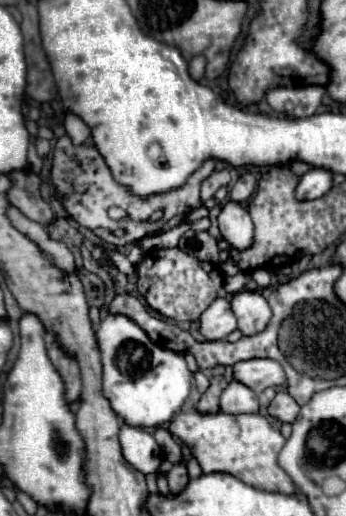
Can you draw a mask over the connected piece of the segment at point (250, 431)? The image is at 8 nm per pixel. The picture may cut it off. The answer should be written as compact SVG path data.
M198 411L178 413L170 423L170 433L176 435L198 459L202 473L224 471L246 485L252 485L262 491L292 495L296 491L294 483L286 475L286 471L278 465L278 453L284 447L286 439L280 431L276 431L260 413L256 415L202 415Z

